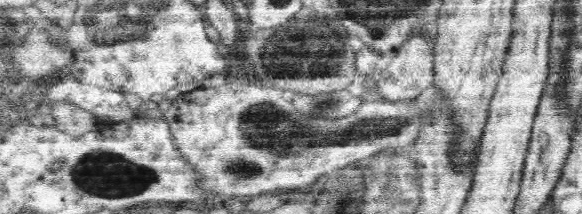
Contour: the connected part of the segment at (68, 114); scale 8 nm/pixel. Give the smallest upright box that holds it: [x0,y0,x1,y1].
[50,102,98,138]

